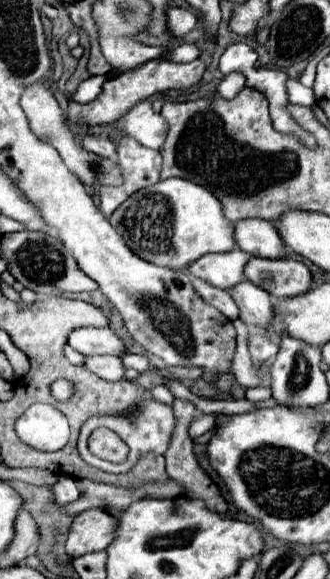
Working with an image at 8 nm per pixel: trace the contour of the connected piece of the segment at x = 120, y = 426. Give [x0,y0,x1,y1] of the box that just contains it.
[78,399,174,473]

